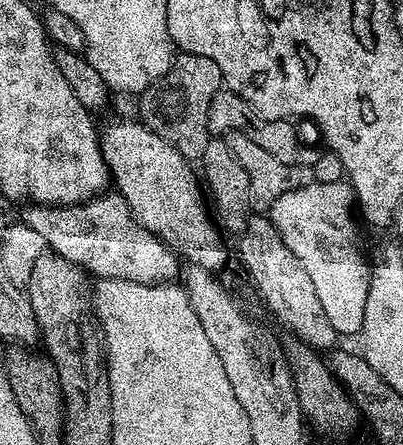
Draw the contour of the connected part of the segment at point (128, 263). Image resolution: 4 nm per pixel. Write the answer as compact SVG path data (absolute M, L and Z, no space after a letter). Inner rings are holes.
M102 192L74 206L26 206L25 225L45 238L46 247L52 253L81 267L94 279L114 278L150 284L169 284L176 279L173 277L177 274L178 255L138 224L131 208L127 208L127 200L119 193Z

